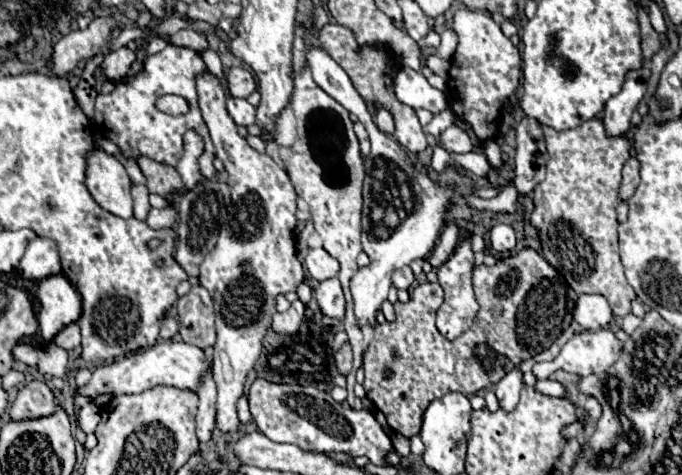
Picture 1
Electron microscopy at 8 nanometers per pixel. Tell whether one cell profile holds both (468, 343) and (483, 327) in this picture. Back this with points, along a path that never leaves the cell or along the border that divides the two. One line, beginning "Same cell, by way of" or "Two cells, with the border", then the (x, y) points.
Same cell, by way of (478, 339)

